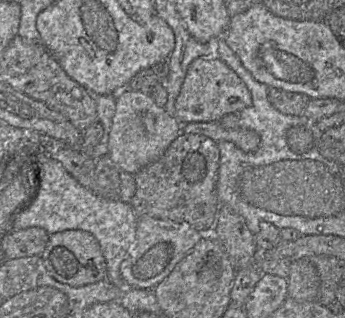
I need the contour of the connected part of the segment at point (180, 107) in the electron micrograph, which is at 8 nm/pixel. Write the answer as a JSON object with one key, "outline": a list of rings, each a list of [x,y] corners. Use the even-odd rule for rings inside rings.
{"outline":[[[216,54],[204,55],[196,58],[188,67],[175,102],[175,117],[181,124],[219,121],[224,115],[239,112],[251,104],[252,95],[236,72]]]}

